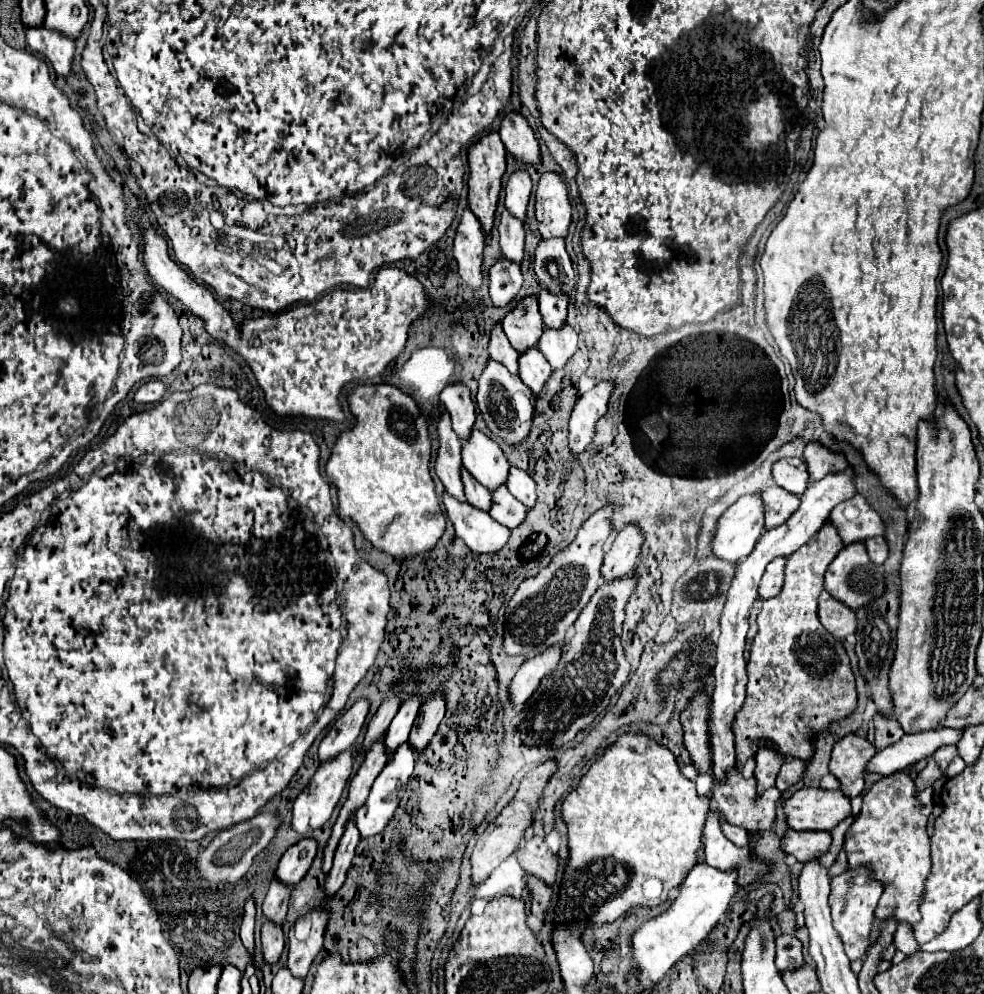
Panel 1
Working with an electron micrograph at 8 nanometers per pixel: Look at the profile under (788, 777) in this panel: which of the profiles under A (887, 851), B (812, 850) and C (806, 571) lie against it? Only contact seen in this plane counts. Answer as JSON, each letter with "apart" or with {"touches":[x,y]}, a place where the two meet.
{"A":"apart","B":"apart","C":{"touches":[797,758]}}

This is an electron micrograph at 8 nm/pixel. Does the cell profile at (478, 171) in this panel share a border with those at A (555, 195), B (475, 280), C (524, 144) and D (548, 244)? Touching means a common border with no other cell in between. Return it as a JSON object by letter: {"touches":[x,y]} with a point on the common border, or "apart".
{"A":"apart","B":{"touches":[477,217]},"C":{"touches":[502,142]},"D":"apart"}

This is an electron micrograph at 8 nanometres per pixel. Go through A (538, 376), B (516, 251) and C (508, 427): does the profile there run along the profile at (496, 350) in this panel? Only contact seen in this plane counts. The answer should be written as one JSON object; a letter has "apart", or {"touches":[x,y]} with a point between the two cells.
{"A":{"touches":[516,363]},"B":"apart","C":{"touches":[503,365]}}

